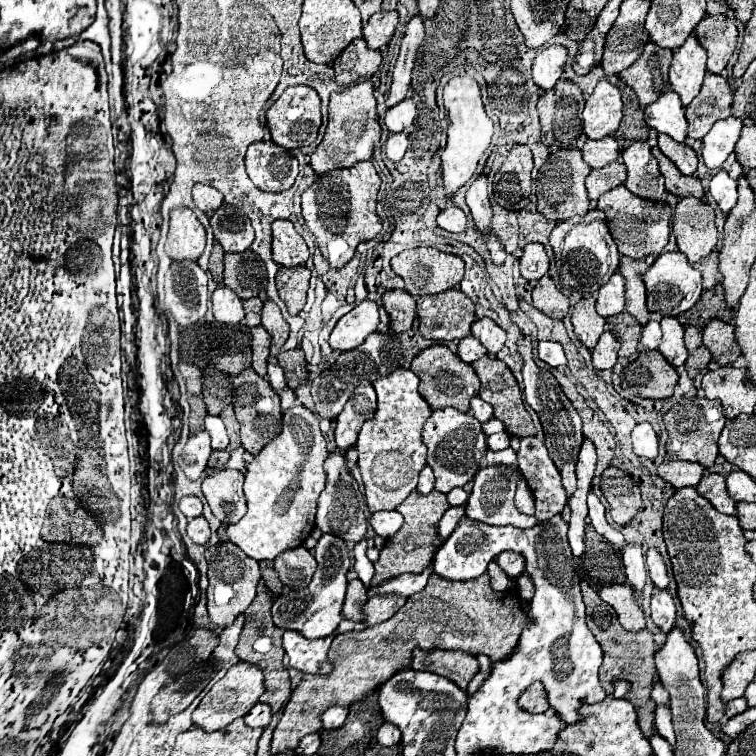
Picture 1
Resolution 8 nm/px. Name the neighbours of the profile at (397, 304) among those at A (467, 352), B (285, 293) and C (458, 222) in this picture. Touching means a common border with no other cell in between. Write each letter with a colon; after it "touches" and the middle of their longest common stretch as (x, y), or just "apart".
A: apart
B: apart
C: apart

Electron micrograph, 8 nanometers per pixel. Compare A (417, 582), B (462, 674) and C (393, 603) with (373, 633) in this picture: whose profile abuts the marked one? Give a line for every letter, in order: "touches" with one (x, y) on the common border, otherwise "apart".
A: touches (422, 589)
B: touches (438, 649)
C: touches (388, 618)

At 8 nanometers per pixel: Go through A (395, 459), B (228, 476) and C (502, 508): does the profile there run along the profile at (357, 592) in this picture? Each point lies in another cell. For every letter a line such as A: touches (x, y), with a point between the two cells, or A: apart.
A: apart
B: apart
C: apart

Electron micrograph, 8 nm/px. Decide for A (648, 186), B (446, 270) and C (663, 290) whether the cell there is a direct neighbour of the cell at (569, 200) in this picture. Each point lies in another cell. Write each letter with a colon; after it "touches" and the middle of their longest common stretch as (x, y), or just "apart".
A: apart
B: apart
C: apart

